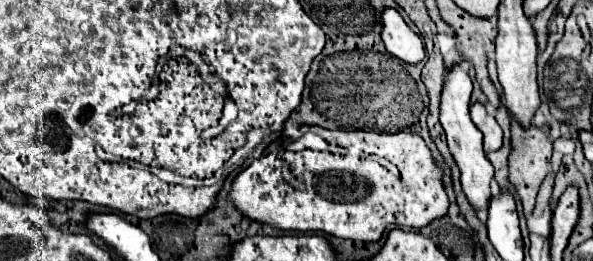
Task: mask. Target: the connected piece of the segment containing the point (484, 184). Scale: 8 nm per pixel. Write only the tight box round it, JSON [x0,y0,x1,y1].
[440,66,494,220]

